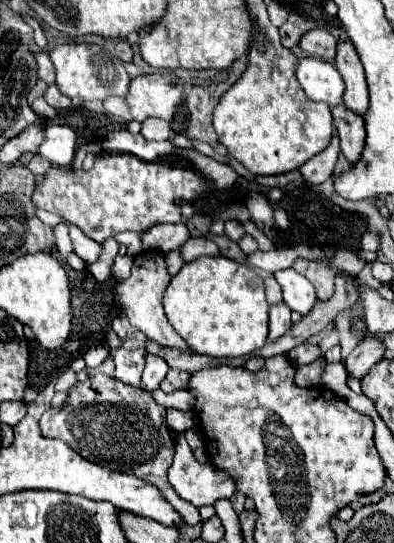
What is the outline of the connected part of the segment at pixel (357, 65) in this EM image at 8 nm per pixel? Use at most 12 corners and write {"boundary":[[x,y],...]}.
{"boundary":[[351,41],[337,45],[335,69],[345,81],[345,105],[365,115],[367,81]]}

